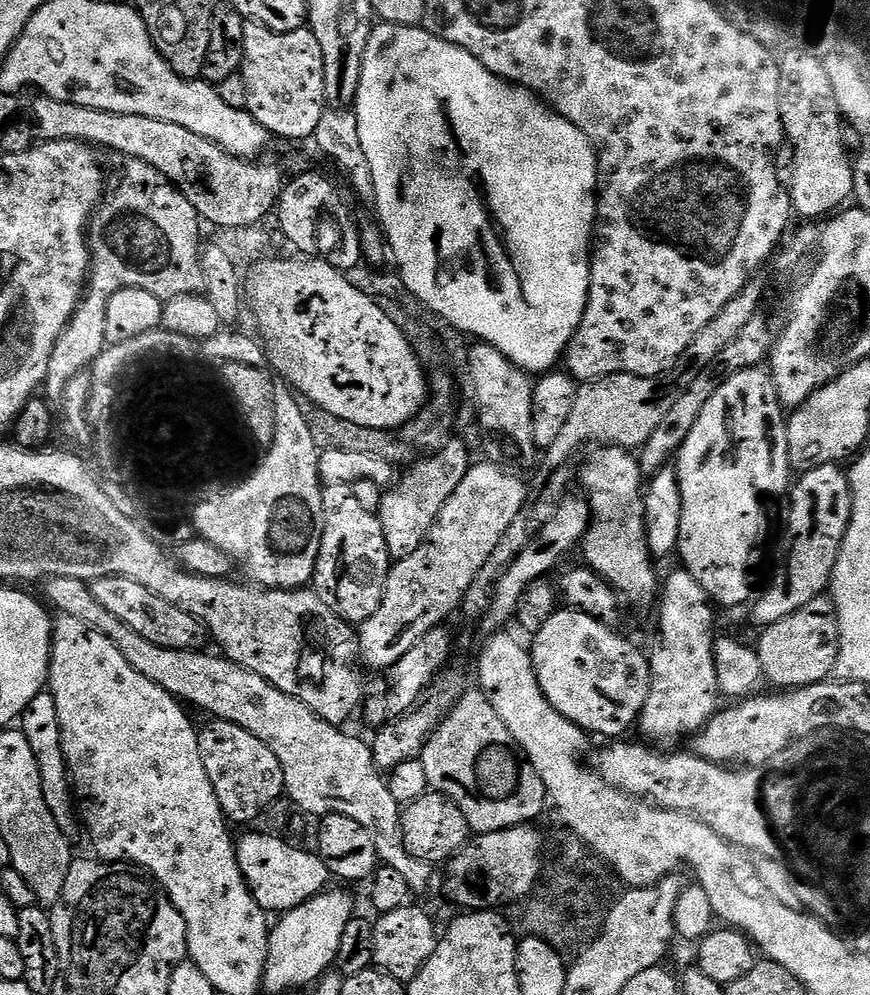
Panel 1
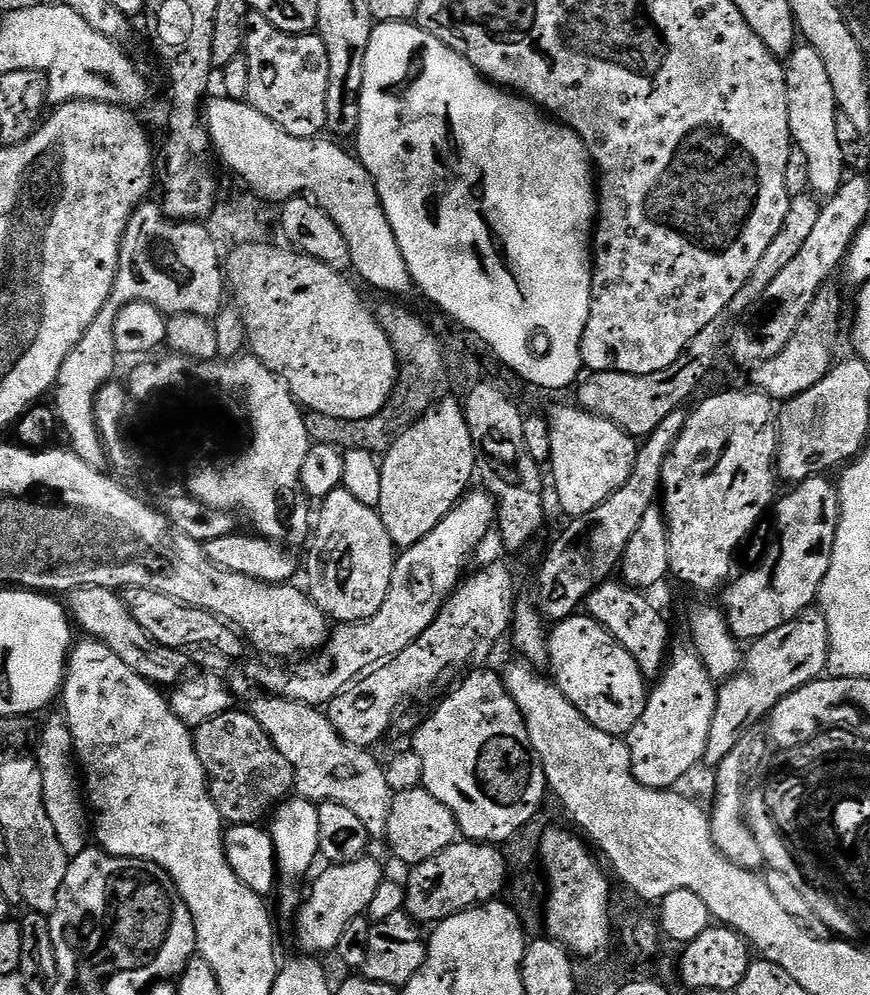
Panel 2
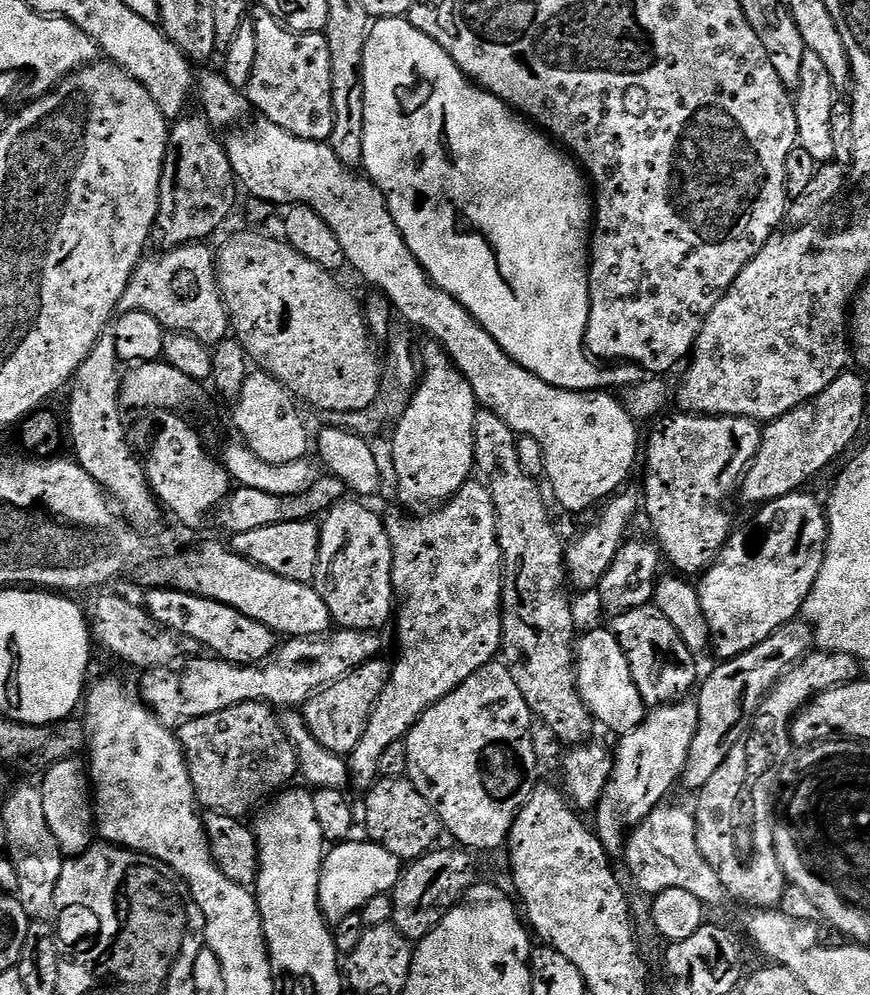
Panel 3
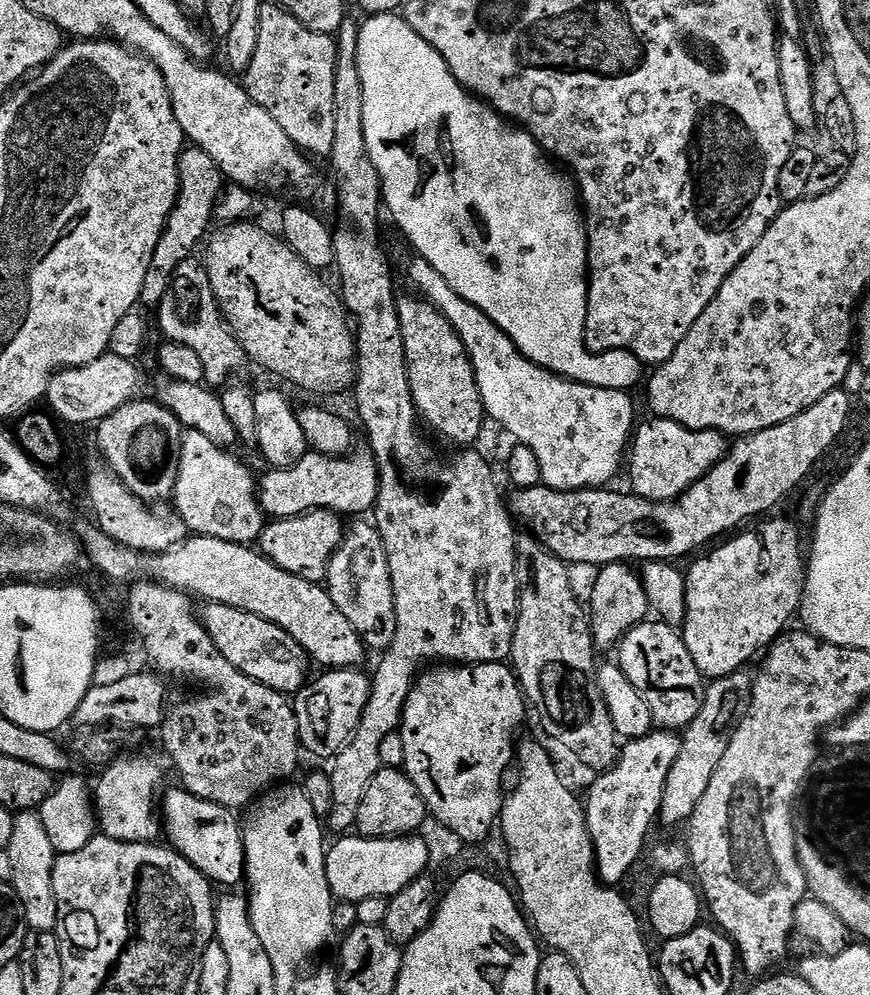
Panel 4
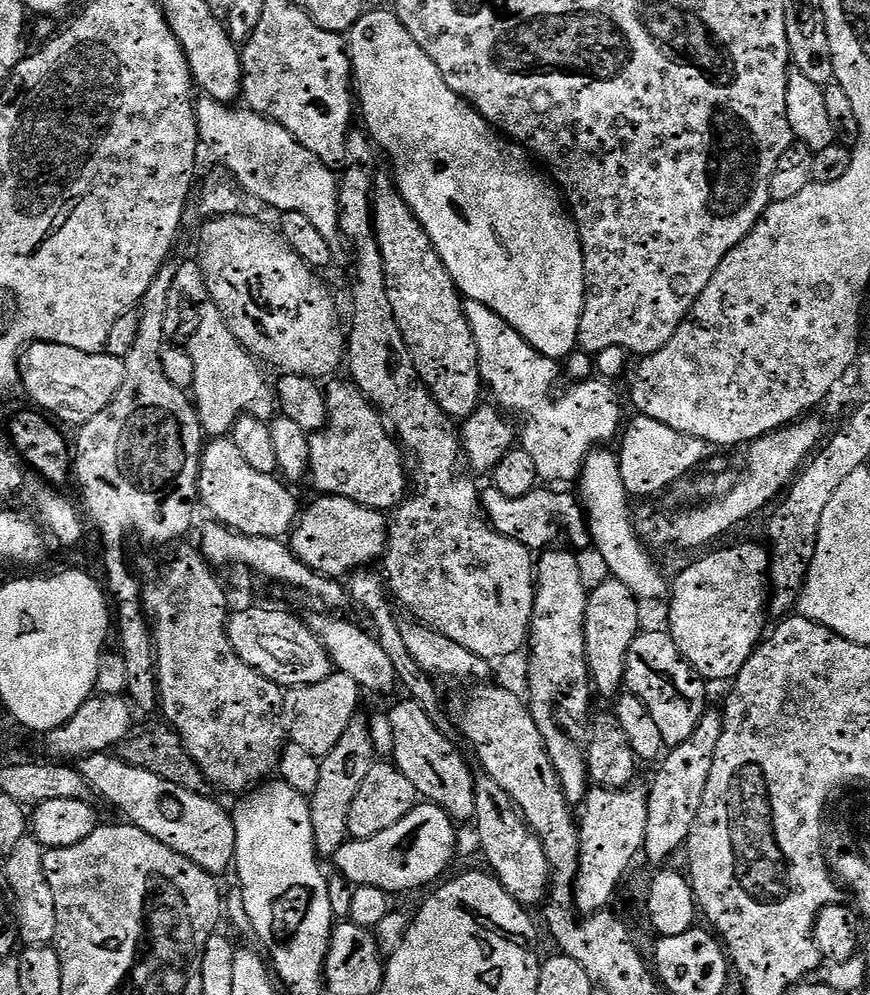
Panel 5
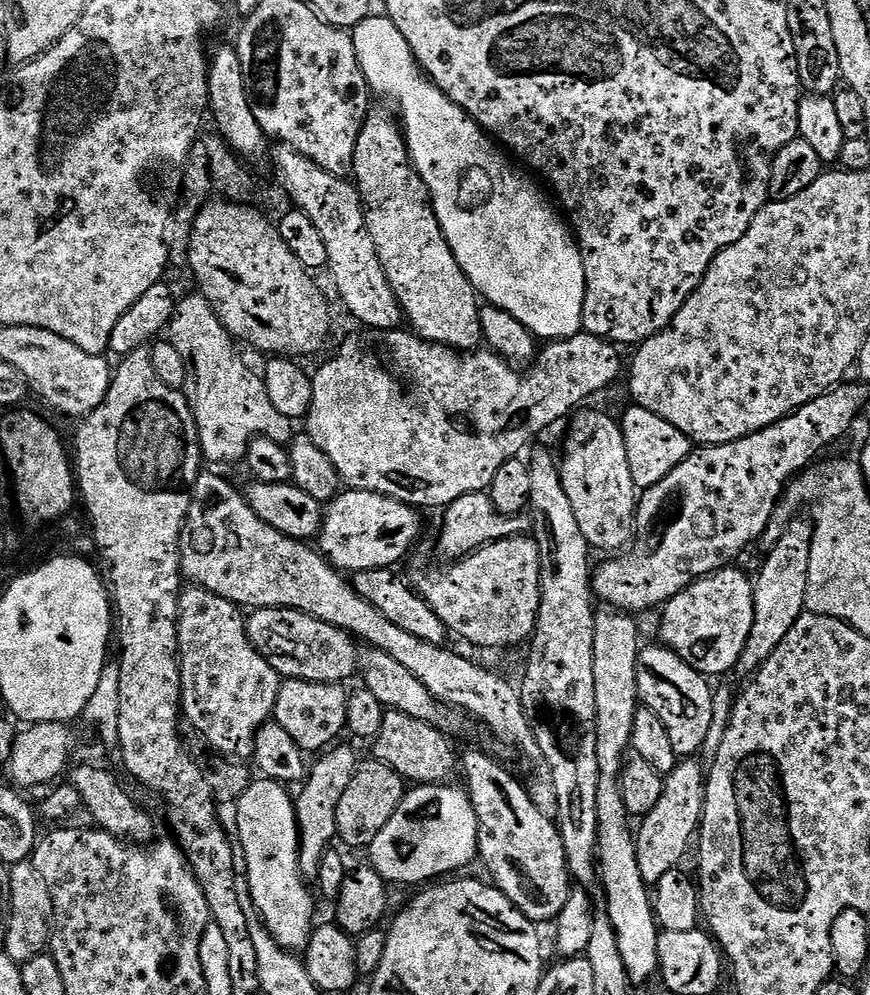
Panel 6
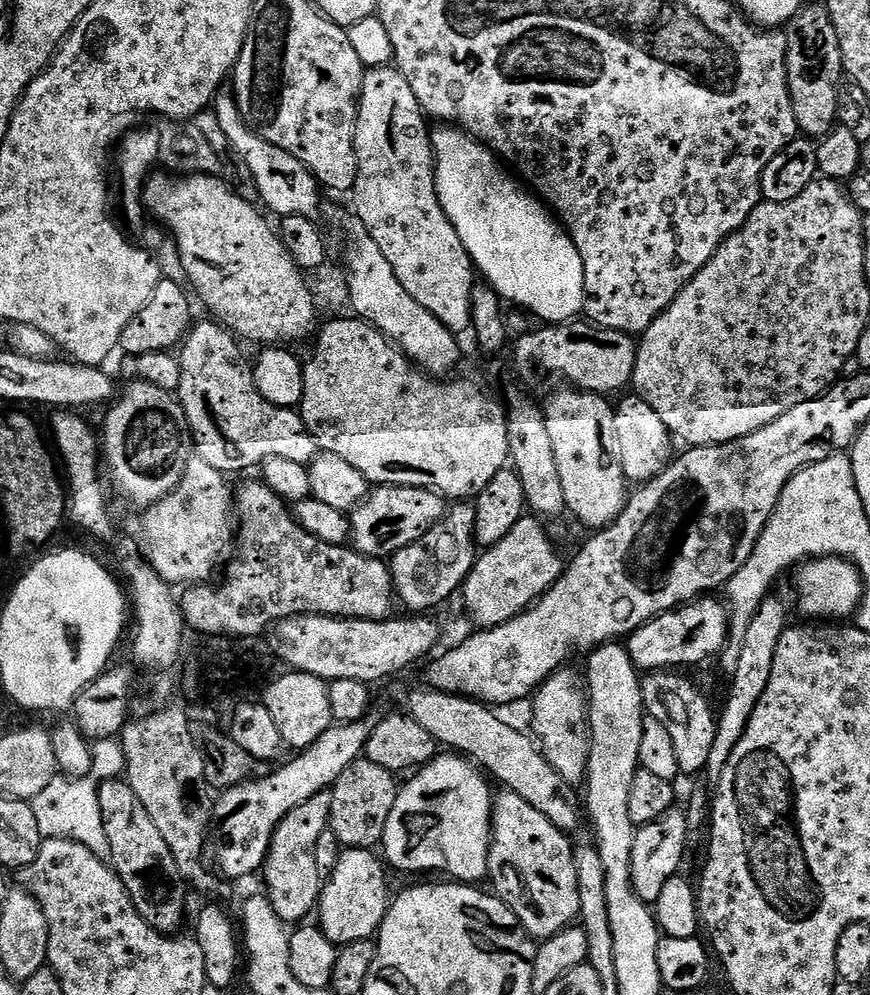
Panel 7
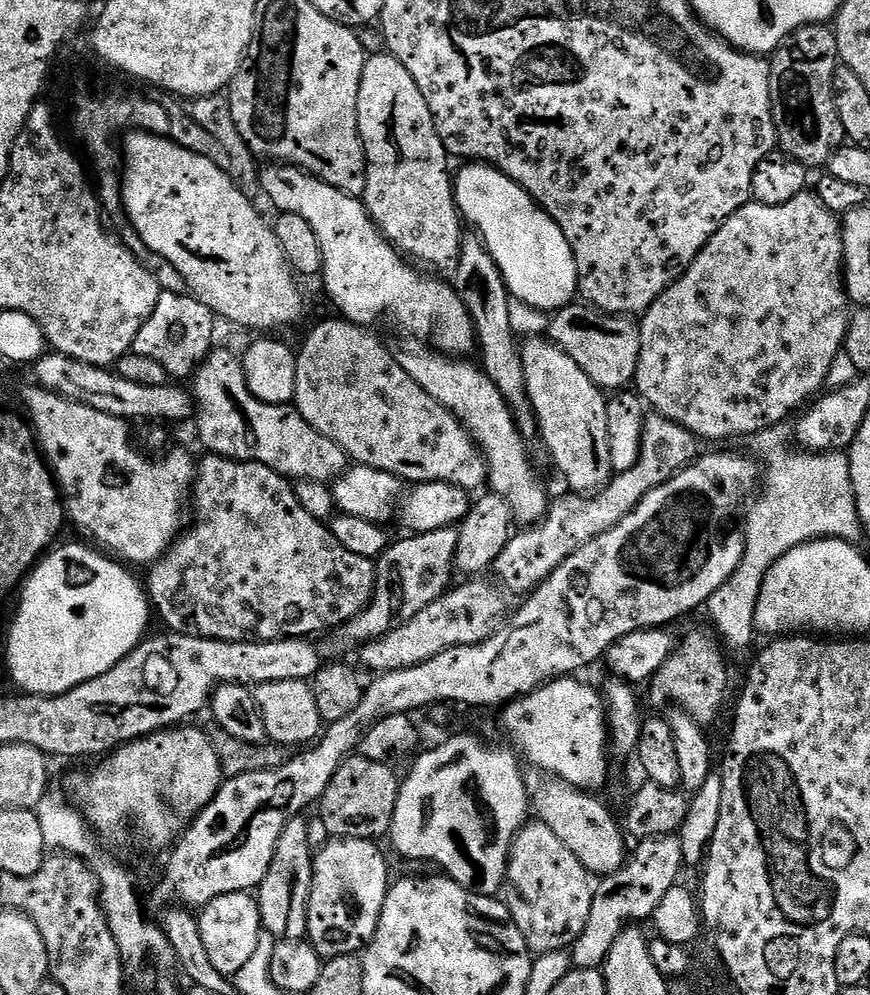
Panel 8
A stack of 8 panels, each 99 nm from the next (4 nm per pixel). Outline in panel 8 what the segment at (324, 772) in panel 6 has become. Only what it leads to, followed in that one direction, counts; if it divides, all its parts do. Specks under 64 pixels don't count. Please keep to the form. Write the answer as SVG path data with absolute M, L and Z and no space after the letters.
M303 815L293 816L290 822L286 822L278 838L270 870L266 870L266 878L262 878L258 889L263 931L274 936L276 940L302 940L308 934L308 903L314 859L314 851L307 834L308 823Z

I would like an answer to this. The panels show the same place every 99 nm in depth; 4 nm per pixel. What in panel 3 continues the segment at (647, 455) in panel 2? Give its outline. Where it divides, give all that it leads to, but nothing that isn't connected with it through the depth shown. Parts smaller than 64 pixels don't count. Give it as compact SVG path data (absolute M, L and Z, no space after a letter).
M617 491L611 498L603 501L602 507L599 509L601 512L593 518L592 525L589 528L582 529L577 534L576 541L567 545L564 563L573 589L599 589L600 579L604 577L606 570L610 570L610 562L614 562L618 550L626 543L626 537L629 535L629 533L627 534L628 527L631 526L636 511L638 513L641 511L642 500L637 493L635 496L632 492L624 491Z

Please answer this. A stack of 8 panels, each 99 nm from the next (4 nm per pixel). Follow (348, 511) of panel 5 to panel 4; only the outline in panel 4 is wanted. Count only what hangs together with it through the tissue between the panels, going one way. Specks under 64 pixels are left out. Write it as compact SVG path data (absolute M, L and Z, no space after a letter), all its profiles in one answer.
M330 510L303 512L301 516L285 520L273 519L265 523L264 532L258 541L258 551L287 574L320 584L327 581L328 563L344 540L345 531L345 521L335 512Z

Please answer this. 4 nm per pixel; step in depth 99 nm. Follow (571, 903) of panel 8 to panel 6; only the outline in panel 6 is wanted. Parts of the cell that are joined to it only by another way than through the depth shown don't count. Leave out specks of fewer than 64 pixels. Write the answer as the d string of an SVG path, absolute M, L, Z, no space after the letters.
M470 748L460 756L460 766L466 770L466 791L475 806L478 818L477 853L492 874L491 881L500 892L510 898L510 902L520 913L535 924L551 923L557 916L574 890L566 862L565 846L562 844L560 829L556 822L545 812L538 809L529 795L527 787L512 776L498 761L486 753Z

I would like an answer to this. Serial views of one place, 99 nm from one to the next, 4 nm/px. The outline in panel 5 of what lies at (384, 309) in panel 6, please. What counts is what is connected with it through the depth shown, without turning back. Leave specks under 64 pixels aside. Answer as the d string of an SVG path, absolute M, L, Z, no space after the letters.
M200 98L196 100L196 121L200 131L200 143L206 152L208 148L217 165L230 170L237 182L256 198L262 198L262 202L269 209L277 208L277 213L280 214L306 214L308 221L322 233L322 238L330 242L333 261L340 262L344 256L344 248L346 252L344 231L340 228L340 181L337 173L324 164L322 158L310 154L310 150L306 150L306 146L302 146L302 142L298 142L294 134L290 134L290 130L266 116L259 116L247 106L233 106Z

